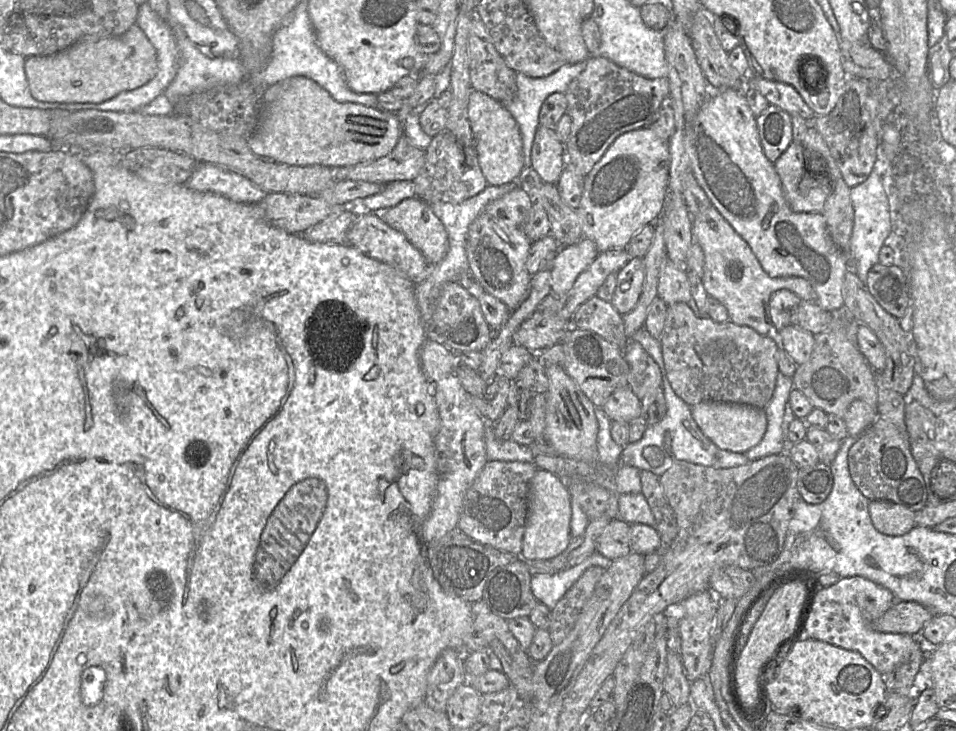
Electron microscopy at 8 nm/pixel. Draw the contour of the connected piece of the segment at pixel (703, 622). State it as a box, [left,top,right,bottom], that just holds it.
[665,590,717,683]

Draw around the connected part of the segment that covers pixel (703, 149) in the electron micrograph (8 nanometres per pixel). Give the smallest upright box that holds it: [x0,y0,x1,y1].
[684,88,849,311]

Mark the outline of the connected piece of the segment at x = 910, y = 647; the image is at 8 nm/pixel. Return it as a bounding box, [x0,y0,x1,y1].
[804,576,921,675]

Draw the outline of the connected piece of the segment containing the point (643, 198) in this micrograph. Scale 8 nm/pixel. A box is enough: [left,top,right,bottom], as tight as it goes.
[576,126,669,253]

